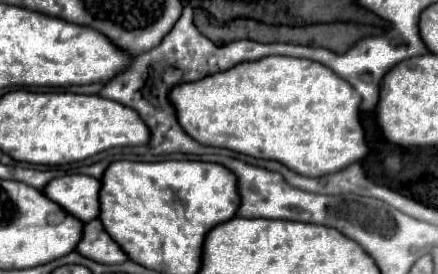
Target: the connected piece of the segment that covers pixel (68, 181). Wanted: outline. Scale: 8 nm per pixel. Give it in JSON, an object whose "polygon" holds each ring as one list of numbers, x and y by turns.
{"polygon":[[67,174,49,182,49,186,43,188,43,194,63,210,69,210,77,220,89,222,99,216,99,188,101,182,97,178]]}

